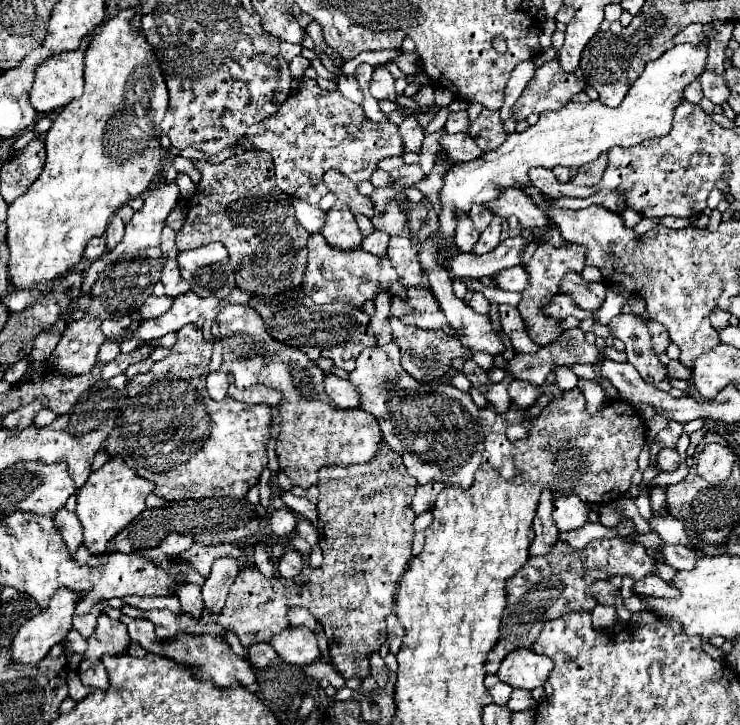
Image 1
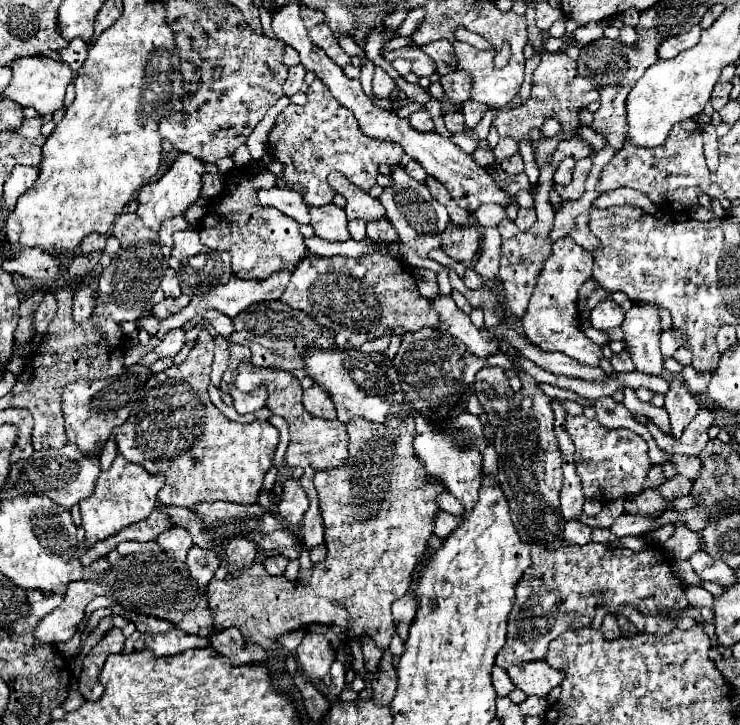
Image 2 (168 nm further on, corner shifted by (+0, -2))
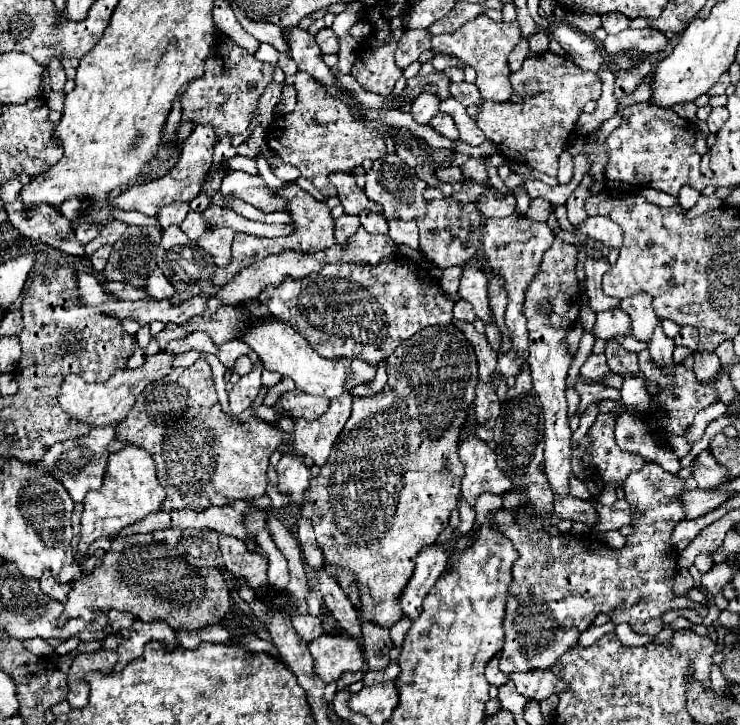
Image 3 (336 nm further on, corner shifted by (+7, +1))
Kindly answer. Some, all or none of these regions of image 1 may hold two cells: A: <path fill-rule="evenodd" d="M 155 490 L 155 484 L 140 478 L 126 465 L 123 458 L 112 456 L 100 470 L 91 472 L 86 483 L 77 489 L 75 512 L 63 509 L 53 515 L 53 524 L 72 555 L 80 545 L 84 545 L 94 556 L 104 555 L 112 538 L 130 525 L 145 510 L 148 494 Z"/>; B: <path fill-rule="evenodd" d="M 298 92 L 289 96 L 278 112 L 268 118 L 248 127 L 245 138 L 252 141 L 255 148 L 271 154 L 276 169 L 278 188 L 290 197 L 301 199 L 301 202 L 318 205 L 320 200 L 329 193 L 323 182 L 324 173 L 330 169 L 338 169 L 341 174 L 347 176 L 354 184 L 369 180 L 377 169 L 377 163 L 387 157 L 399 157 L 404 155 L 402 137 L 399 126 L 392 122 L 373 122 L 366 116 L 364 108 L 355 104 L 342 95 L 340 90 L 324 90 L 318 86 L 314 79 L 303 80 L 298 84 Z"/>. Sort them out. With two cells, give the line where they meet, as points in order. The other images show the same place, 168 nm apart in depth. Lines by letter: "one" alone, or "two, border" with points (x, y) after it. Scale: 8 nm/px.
A: two, border (75, 512), (82, 528), (83, 544)
B: one

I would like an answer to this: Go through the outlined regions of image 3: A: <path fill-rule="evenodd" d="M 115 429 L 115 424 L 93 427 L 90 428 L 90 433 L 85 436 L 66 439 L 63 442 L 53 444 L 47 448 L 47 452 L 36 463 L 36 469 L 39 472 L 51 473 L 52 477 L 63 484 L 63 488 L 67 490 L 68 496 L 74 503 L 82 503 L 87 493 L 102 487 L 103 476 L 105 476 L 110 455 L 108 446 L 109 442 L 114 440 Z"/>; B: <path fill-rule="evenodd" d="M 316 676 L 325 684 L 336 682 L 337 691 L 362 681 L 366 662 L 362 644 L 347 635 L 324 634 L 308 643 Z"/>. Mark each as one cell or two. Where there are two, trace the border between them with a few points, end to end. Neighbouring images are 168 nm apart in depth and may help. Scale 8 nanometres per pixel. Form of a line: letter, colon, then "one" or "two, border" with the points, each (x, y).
A: one
B: two, border (364, 669), (360, 669), (356, 673), (345, 671), (336, 682)

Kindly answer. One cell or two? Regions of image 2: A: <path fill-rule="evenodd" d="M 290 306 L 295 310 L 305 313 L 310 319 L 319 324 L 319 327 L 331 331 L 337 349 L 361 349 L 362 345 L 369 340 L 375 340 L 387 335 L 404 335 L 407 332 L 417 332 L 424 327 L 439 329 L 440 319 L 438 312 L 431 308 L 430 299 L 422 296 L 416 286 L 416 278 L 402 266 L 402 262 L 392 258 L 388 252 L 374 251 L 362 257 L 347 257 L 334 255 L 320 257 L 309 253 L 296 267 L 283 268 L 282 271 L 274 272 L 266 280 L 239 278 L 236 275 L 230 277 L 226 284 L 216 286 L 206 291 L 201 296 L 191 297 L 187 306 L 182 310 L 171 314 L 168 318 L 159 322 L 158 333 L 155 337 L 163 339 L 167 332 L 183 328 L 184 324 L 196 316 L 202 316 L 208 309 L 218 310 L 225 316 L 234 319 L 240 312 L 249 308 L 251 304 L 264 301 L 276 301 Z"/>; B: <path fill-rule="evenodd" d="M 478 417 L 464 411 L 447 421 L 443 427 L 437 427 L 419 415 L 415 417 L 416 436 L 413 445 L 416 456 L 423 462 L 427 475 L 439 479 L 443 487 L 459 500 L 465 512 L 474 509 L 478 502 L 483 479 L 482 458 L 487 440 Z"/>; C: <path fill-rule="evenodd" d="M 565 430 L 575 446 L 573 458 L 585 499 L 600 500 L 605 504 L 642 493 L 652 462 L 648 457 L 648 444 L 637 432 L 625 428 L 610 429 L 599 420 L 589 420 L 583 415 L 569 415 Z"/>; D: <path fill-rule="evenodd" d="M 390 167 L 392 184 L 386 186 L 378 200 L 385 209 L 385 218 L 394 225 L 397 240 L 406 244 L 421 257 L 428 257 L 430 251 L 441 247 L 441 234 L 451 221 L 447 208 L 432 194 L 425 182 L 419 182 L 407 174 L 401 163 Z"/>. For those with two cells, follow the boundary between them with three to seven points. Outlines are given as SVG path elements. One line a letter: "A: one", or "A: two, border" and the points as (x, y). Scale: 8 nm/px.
A: two, border (295, 267), (287, 283), (279, 299)
B: one
C: one
D: one

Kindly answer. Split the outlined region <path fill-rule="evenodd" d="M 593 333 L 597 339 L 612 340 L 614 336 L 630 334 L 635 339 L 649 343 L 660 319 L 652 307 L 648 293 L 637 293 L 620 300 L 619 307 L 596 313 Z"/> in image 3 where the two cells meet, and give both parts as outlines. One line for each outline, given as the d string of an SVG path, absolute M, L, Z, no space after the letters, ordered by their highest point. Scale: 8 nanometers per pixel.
M648 293L630 295L620 300L619 308L631 318L630 335L648 344L657 324L660 324L652 307L652 297Z
M619 307L596 313L596 317L593 333L597 339L608 342L614 336L623 336L631 332L631 318Z

